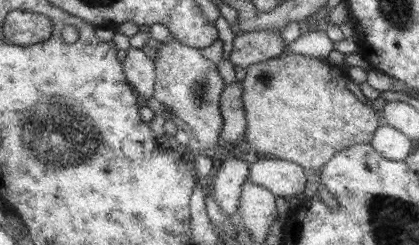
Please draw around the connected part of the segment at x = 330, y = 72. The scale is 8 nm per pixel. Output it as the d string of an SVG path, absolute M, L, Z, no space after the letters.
M282 53L280 56L270 58L268 61L262 63L252 64L247 69L247 74L241 82L243 89L242 101L245 110L245 117L247 120L247 139L250 147L254 147L258 154L262 154L266 158L278 158L284 161L293 161L295 164L301 165L309 174L320 173L323 165L339 151L346 149L354 144L370 144L376 129L382 125L383 121L380 115L369 105L362 103L347 86L349 76L346 70L341 71L339 66L330 65L326 59L300 55L298 53Z

